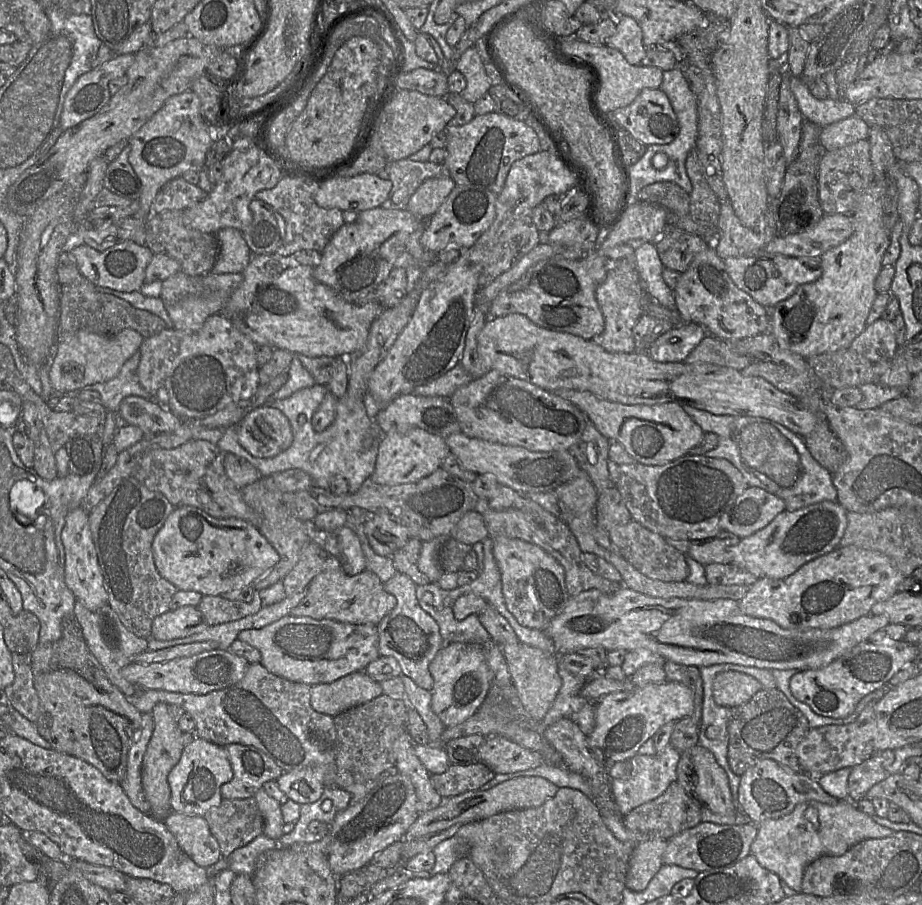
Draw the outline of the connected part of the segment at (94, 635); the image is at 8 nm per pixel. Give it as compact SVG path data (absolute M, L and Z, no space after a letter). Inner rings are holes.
M76 600L73 618L80 628L89 651L100 663L111 683L120 689L126 697L135 695L137 688L123 678L122 669L129 663L134 662L135 656L148 650L148 638L137 637L126 629L108 604L98 610L91 611Z

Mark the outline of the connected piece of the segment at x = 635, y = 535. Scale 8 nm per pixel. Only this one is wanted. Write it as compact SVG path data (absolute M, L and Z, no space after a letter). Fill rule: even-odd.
M632 520L628 524L612 527L608 533L618 553L646 577L663 582L682 582L689 575L689 567L686 562L688 555L676 550L666 542L665 538L639 523Z

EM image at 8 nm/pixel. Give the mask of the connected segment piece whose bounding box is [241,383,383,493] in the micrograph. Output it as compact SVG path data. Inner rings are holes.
M315 383L312 387L300 389L294 392L290 397L282 400L270 400L269 398L264 405L270 405L280 410L289 419L293 432L293 442L289 448L274 457L257 458L251 455L251 460L247 457L241 458L244 458L256 467L263 477L268 477L289 469L301 469L311 476L313 486L315 487L327 489L331 477L340 475L348 481L348 493L355 493L358 491L364 480L370 477L374 472L378 442L383 433L374 423L373 419L368 417L363 400L349 398L347 394L338 399L334 421L324 431L316 432L312 426L312 416L327 392L328 388L326 385ZM370 436L375 437L375 442L370 448L365 449L364 440L366 437Z

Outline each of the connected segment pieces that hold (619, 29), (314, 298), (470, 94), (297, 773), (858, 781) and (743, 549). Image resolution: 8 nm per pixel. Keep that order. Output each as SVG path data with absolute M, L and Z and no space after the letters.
M615 16L616 32L605 40L605 45L620 51L631 65L641 65L647 48L643 44L642 29L630 16Z
M249 262L242 272L242 282L231 292L220 313L256 345L268 345L307 357L347 357L365 346L370 326L384 308L378 302L357 304L345 301L330 287L318 282L313 270L311 266L297 266L286 269L278 277L267 277Z
M474 46L460 56L454 68L462 73L466 80L466 87L459 94L468 102L474 104L492 86L486 75L484 63Z
M311 767L284 772L276 782L288 799L298 804L312 804L318 801L325 787Z
M879 753L873 754L859 765L852 767L848 778L848 799L858 801L877 783L887 777Z
M823 501L777 515L766 527L727 548L731 563L759 577L782 579L801 566L838 547L847 528L847 511L838 502Z

